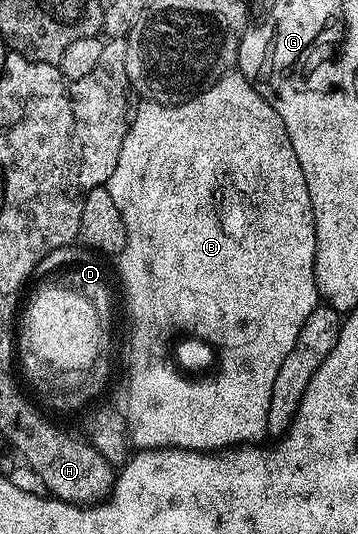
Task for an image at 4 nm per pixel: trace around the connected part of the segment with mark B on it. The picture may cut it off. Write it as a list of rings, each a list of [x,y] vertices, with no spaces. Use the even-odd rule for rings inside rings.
[[[238,70],[228,72],[202,94],[183,104],[158,104],[143,100],[140,105],[130,117],[125,142],[121,146],[121,158],[117,158],[117,170],[113,170],[105,187],[109,194],[113,194],[117,208],[123,210],[128,231],[131,231],[127,252],[123,256],[123,274],[135,314],[137,350],[145,350],[145,382],[161,382],[161,398],[185,398],[185,448],[194,452],[214,452],[243,446],[258,441],[255,439],[267,432],[269,398],[273,398],[273,381],[277,379],[277,370],[281,370],[285,354],[293,350],[293,342],[297,342],[297,334],[301,334],[305,318],[309,318],[309,314],[313,314],[313,310],[321,304],[315,281],[315,219],[309,186],[305,186],[305,170],[301,170],[301,162],[297,162],[297,154],[293,154],[293,142],[289,142],[285,122],[277,118],[277,110],[273,110],[273,106],[269,106],[269,102],[257,94],[254,86]],[[180,334],[199,337],[211,345],[217,357],[212,376],[203,374],[196,378],[181,370],[172,359],[169,349]]]

